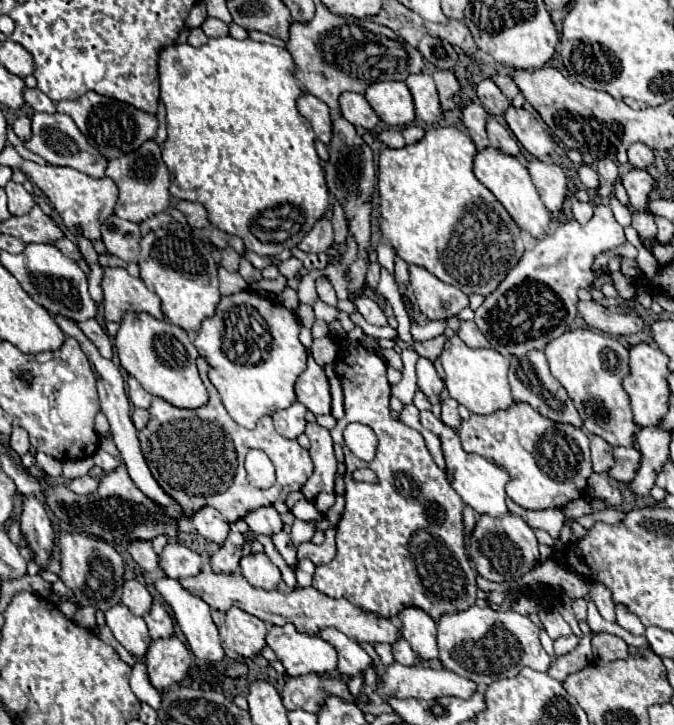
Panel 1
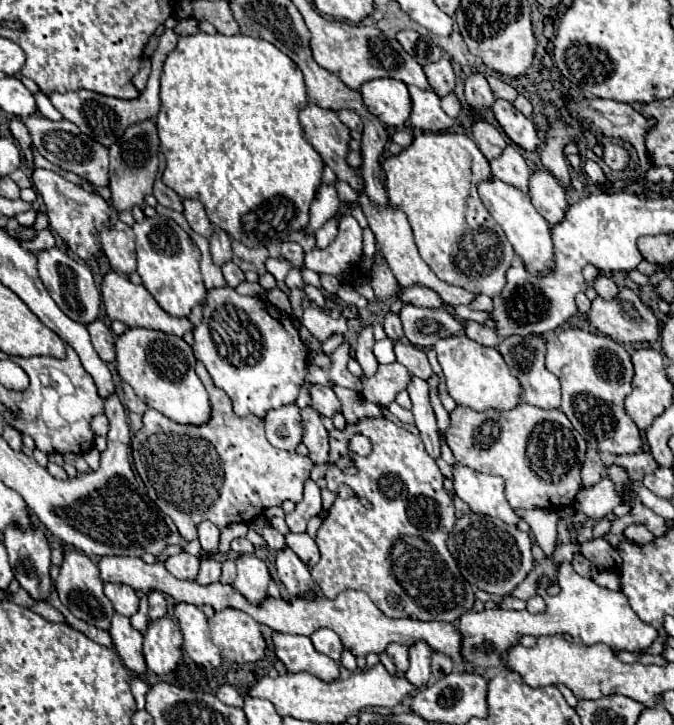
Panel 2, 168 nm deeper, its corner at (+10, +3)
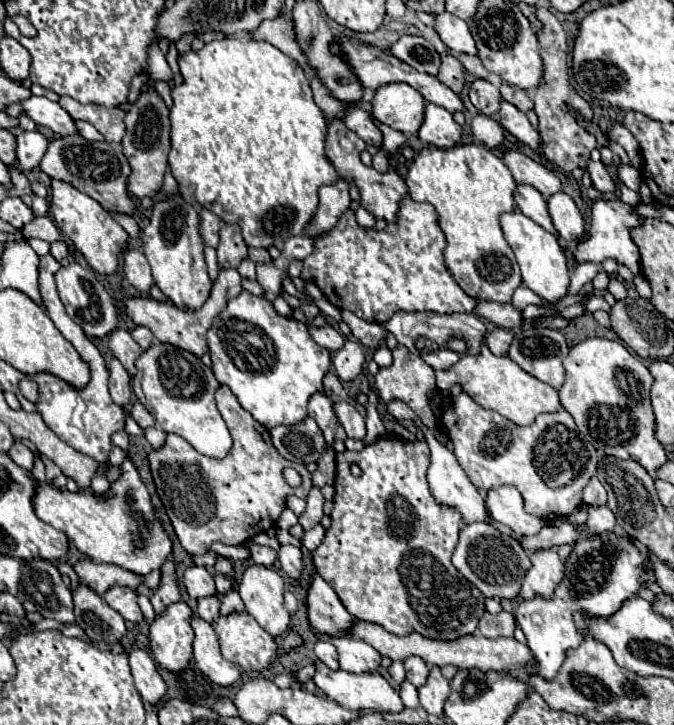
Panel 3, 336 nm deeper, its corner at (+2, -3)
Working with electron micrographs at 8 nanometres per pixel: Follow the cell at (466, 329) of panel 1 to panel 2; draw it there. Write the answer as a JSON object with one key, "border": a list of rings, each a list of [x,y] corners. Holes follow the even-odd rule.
{"border":[[[466,321],[466,335],[472,337],[476,343],[484,345],[484,347],[496,347],[500,343],[500,337],[496,335],[496,331],[492,327],[486,327],[482,323],[476,321]]]}

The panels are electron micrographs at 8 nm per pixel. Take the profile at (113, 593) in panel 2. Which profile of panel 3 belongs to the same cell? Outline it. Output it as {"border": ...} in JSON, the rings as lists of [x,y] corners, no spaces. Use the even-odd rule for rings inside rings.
{"border":[[[112,587],[104,593],[104,601],[116,609],[126,621],[132,621],[132,623],[142,623],[144,621],[144,615],[142,615],[142,609],[136,601],[136,593],[128,587]]]}

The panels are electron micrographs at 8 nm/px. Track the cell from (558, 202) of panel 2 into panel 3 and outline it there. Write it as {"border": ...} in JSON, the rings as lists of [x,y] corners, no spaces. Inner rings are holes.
{"border":[[[558,191],[556,195],[548,197],[548,213],[552,217],[552,223],[558,231],[558,235],[568,241],[574,243],[584,235],[584,219],[574,203],[574,199],[562,191]]]}

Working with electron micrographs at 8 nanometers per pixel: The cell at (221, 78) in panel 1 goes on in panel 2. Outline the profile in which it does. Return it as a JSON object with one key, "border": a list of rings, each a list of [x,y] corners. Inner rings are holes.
{"border":[[[196,33],[190,37],[178,37],[176,49],[168,55],[164,63],[160,99],[162,99],[162,107],[156,117],[156,125],[158,125],[158,135],[160,135],[160,149],[166,157],[166,171],[162,175],[162,181],[168,187],[172,187],[184,199],[198,199],[206,207],[206,213],[212,225],[224,229],[232,239],[244,243],[246,247],[260,247],[260,245],[268,247],[272,243],[280,243],[290,233],[300,231],[304,227],[304,221],[308,221],[308,209],[316,193],[316,185],[320,183],[320,167],[324,169],[324,161],[304,137],[304,129],[298,119],[298,113],[308,105],[304,75],[286,53],[282,53],[278,47],[274,47],[272,43],[264,39],[248,37],[242,33],[232,35],[232,37],[226,37],[220,33],[214,33],[214,35]]]}

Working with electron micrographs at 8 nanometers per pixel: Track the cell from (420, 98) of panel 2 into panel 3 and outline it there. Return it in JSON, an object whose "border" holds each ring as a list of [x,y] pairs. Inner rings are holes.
{"border":[[[426,103],[424,123],[418,131],[418,137],[424,143],[446,149],[446,147],[454,147],[456,143],[460,143],[460,135],[462,135],[462,127],[452,119],[450,111],[434,103]]]}

